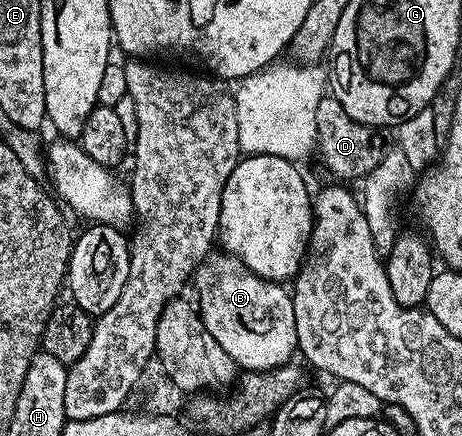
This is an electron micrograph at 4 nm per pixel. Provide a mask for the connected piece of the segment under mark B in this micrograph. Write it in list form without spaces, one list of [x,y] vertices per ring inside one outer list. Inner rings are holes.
[[[220,256],[206,257],[191,277],[192,284],[197,284],[195,301],[201,321],[215,337],[215,343],[219,343],[242,370],[263,372],[292,362],[298,347],[290,290],[284,284],[265,281],[248,272],[235,257]]]

